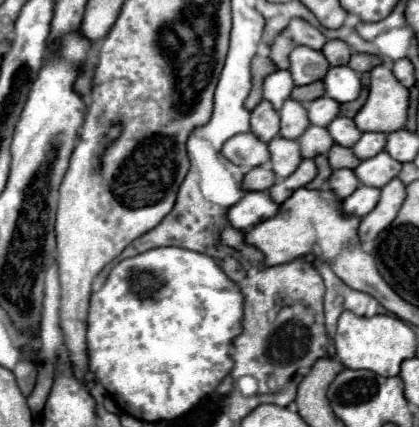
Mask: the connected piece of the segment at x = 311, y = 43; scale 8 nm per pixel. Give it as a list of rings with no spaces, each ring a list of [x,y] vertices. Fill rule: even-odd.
[[[300,18],[290,20],[290,24],[286,26],[286,34],[292,38],[296,46],[308,46],[312,50],[320,50],[326,44],[326,38],[320,34],[320,30],[316,30],[314,26],[310,26]]]

